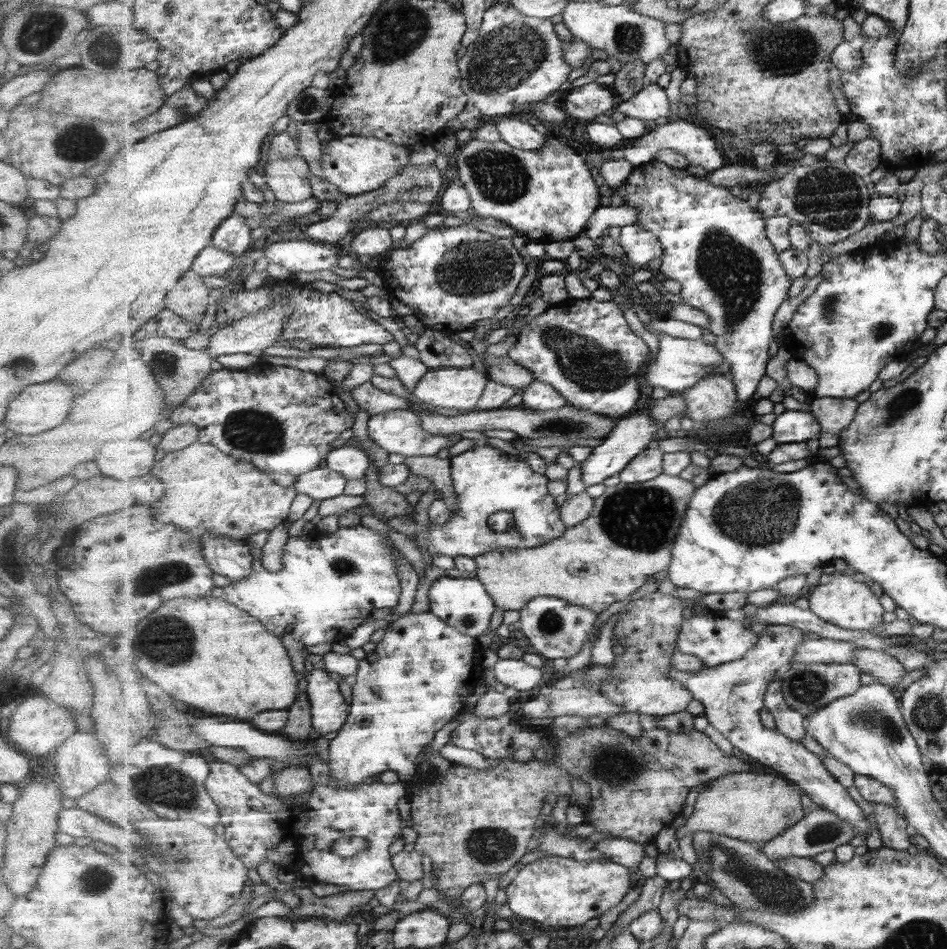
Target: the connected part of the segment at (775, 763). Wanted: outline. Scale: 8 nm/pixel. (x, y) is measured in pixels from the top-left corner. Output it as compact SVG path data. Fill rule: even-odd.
M769 624L765 630L761 632L758 645L750 650L741 660L721 664L713 668L703 667L699 672L681 672L678 668L671 667L667 672L667 677L680 682L694 694L694 698L700 700L705 705L706 711L704 716L709 720L711 728L721 732L731 743L737 747L743 754L747 755L749 760L755 762L769 771L779 774L794 782L817 804L819 807L826 808L831 812L835 811L841 818L847 819L857 831L857 834L864 836L869 832L869 822L863 815L863 810L859 808L859 804L849 796L847 787L843 786L839 779L826 767L817 754L809 752L805 746L799 741L792 739L789 735L783 734L779 729L770 729L764 722L761 722L761 710L766 706L766 693L769 685L775 681L776 672L783 664L791 664L794 652L797 650L798 644L806 641L806 630L795 628L791 625L771 625Z

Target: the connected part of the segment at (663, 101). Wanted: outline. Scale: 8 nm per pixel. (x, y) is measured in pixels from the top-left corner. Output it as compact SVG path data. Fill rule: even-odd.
M657 84L645 85L631 100L619 100L615 110L622 112L627 117L635 117L643 120L657 120L657 118L670 118L674 107L665 88Z

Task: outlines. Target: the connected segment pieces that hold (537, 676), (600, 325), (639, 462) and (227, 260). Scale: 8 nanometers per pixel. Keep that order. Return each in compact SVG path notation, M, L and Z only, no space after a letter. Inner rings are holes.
M499 658L494 663L493 677L505 686L535 691L542 683L543 672L522 659Z
M592 297L571 298L547 308L521 330L517 343L509 349L508 356L529 369L535 379L555 385L565 396L568 405L617 418L625 416L639 404L644 370L651 360L647 342L629 328L623 310L612 300L599 301Z
M651 446L645 453L639 454L627 466L623 473L619 474L619 478L624 483L647 482L658 478L664 473L664 453L657 446Z
M211 244L195 259L191 270L204 276L225 276L238 265L240 258Z

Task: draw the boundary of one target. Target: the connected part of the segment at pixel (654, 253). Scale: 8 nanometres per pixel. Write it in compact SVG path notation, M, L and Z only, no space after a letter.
M637 224L621 227L619 244L634 267L647 267L655 258L661 258L664 250L661 241Z

